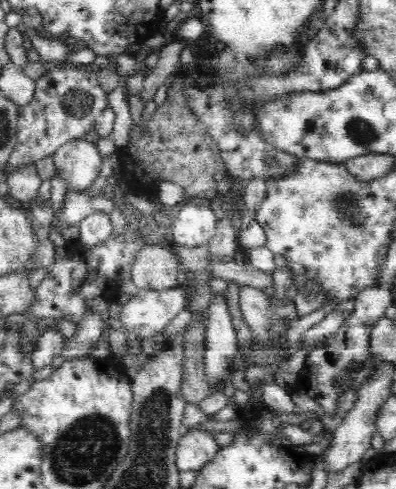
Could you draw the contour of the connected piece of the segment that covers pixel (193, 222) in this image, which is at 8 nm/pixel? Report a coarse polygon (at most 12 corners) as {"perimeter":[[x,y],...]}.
{"perimeter":[[187,203],[170,241],[200,250],[215,236],[211,208]]}

